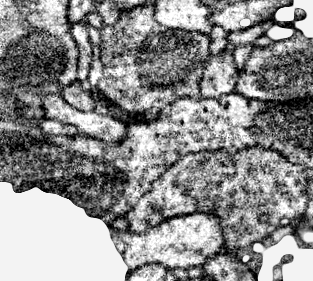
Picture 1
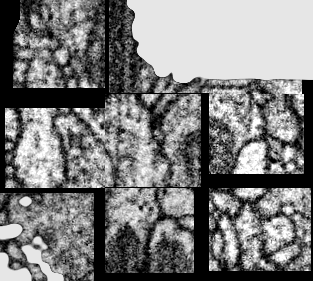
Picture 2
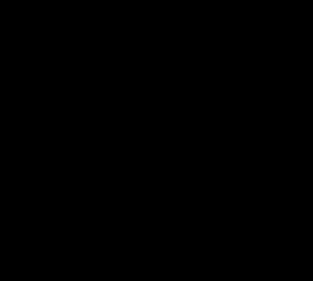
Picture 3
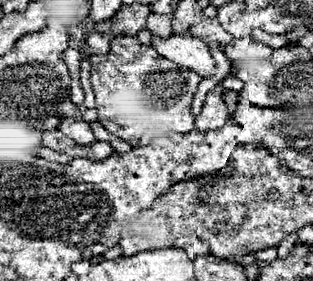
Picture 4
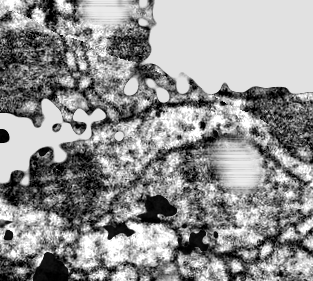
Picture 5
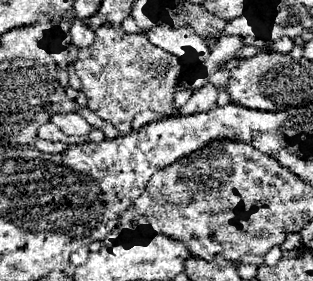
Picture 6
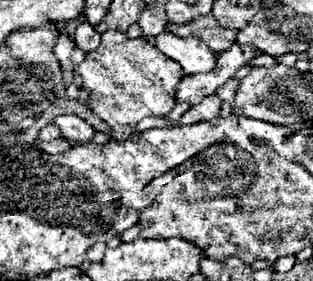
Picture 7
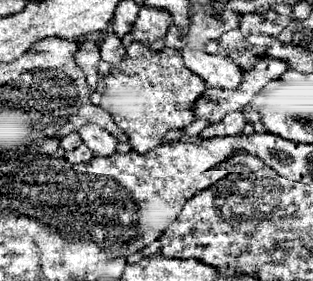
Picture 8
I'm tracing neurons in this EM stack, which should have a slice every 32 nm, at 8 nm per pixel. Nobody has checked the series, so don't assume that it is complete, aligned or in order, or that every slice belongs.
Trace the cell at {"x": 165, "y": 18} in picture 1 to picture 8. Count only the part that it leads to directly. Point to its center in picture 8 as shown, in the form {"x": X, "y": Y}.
{"x": 220, "y": 71}

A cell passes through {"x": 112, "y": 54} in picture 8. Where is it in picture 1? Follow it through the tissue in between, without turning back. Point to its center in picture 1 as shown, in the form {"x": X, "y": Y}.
{"x": 110, "y": 13}

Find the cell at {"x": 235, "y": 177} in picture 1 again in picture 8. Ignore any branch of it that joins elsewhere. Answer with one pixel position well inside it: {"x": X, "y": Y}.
{"x": 265, "y": 221}

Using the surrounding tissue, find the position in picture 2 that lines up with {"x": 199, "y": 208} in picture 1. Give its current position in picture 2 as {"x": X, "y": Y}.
{"x": 69, "y": 183}

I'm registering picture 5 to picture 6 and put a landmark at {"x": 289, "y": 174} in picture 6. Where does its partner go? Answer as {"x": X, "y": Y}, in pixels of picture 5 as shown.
{"x": 286, "y": 171}

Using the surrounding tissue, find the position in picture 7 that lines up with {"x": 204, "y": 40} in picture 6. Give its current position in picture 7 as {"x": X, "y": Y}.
{"x": 210, "y": 49}

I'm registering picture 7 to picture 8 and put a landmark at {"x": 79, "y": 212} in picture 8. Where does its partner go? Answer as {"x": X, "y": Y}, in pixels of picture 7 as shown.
{"x": 37, "y": 203}

